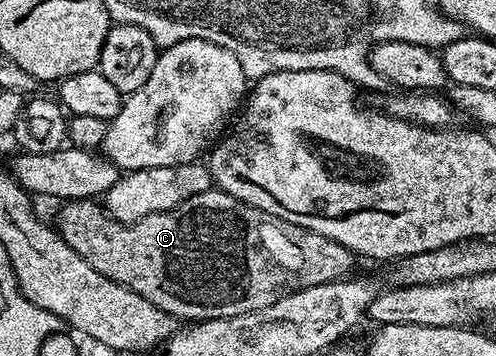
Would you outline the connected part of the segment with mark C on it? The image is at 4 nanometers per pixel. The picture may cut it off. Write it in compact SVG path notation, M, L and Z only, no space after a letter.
M218 188L185 200L175 210L150 214L136 222L119 222L95 200L67 200L60 206L63 207L57 221L59 235L81 256L81 260L85 260L85 264L97 268L101 276L125 284L125 288L137 292L137 296L145 296L149 304L157 304L161 312L172 314L176 320L187 324L269 308L269 304L277 304L277 300L298 290L338 282L357 262L356 255L337 244L337 240L289 224L289 220L281 220L281 216L261 212L261 208L253 208Z

